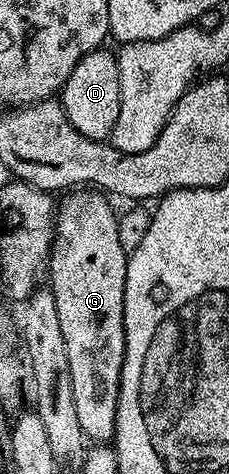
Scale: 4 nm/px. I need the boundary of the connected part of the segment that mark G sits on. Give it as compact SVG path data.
M80 187L61 197L64 198L59 198L56 207L46 277L49 282L52 280L50 288L54 307L58 307L58 323L62 326L62 340L66 342L78 423L82 423L82 431L89 442L108 443L116 435L118 387L124 358L124 288L128 253L120 242L117 210L112 210L113 202L103 192L92 187Z

